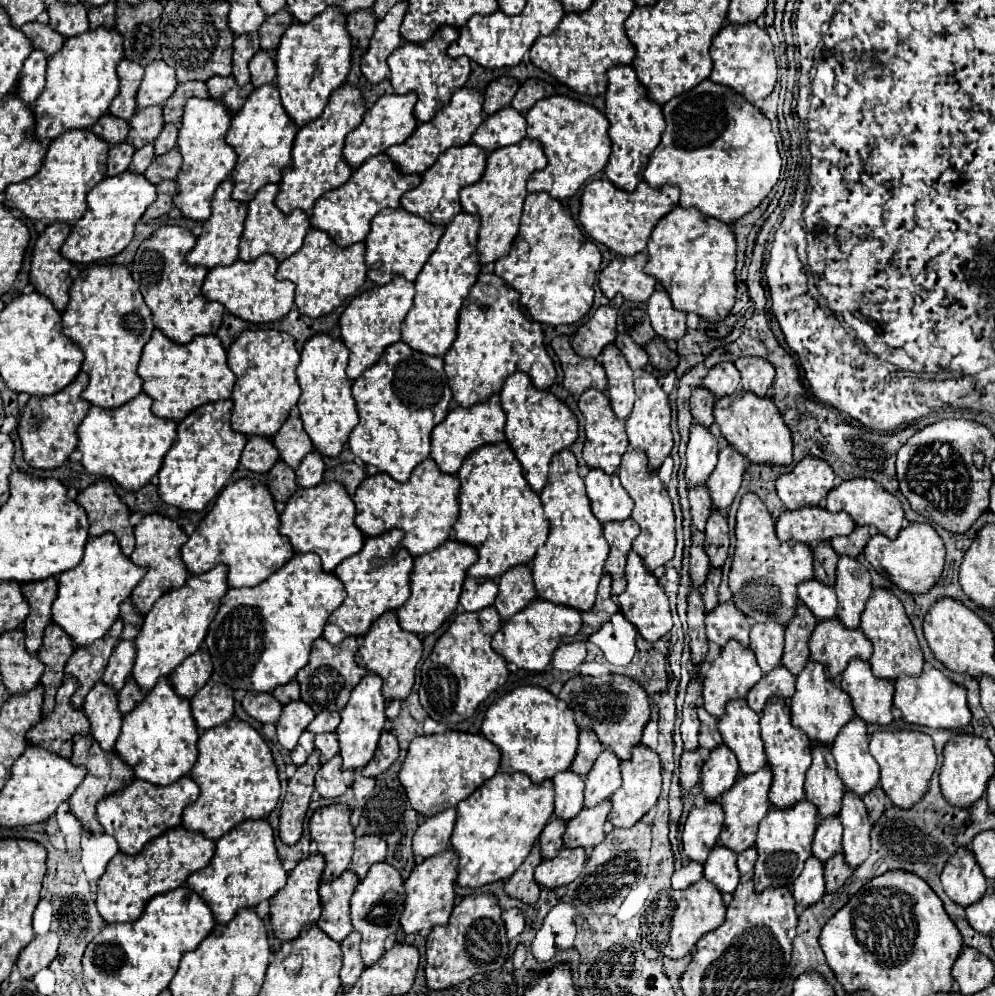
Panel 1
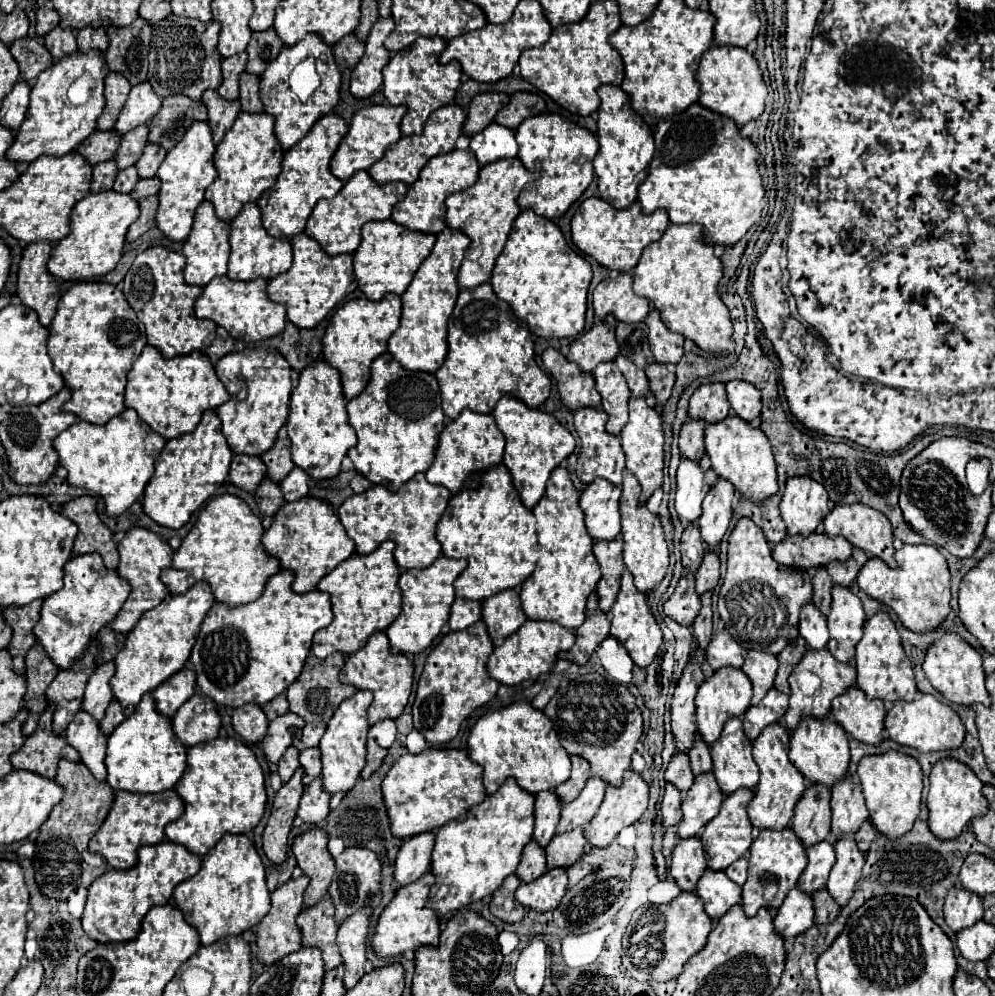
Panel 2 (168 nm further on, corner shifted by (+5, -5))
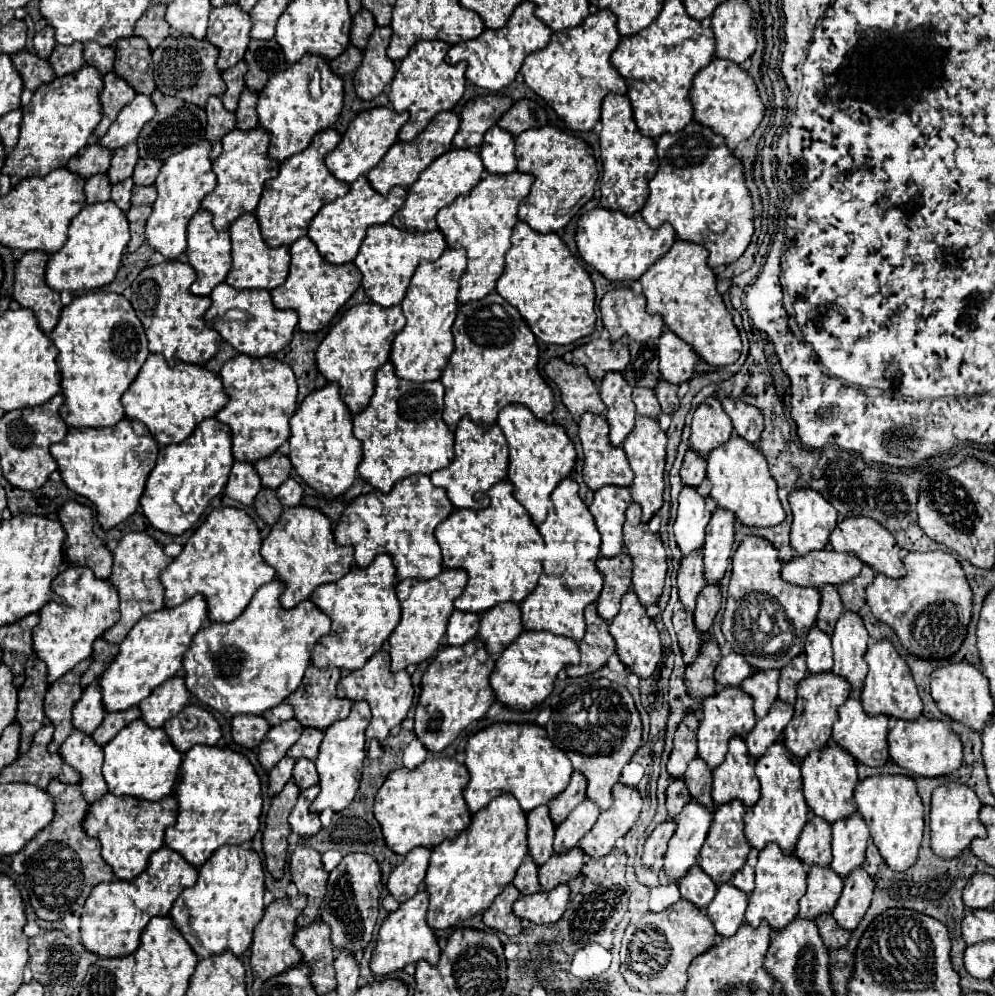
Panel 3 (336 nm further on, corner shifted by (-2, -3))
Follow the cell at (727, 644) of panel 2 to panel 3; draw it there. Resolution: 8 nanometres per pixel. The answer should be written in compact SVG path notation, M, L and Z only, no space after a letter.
M729 653L721 659L721 663L717 665L715 671L715 681L721 687L737 687L743 683L743 679L747 679L751 675L751 667L745 663L745 659L737 653Z

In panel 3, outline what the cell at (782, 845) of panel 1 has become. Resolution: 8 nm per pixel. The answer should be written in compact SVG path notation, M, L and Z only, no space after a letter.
M769 843L759 853L759 861L755 865L755 875L757 875L755 889L749 895L745 921L751 927L759 927L759 923L765 919L771 929L775 929L775 931L785 929L797 917L799 899L801 899L801 895L805 895L805 887L807 887L805 865L795 855L785 855L783 851L779 851L779 847L775 843Z

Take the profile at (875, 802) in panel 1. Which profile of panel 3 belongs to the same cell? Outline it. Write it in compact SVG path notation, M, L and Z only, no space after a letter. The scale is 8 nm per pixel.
M869 845L867 847L867 859L865 859L865 865L863 865L863 869L869 873L869 877L875 877L879 863L881 863L881 857L877 855L877 847Z

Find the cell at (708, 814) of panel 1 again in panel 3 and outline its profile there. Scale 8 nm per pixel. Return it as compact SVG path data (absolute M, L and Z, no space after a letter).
M695 865L693 871L689 871L689 875L685 875L685 879L681 879L679 893L681 893L681 899L689 901L697 909L705 909L713 901L713 897L717 893L717 885L709 879L709 875L705 875Z

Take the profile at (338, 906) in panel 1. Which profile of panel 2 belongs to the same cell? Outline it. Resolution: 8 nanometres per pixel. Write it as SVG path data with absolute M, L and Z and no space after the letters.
M326 895L316 905L306 907L298 915L298 925L302 929L302 945L304 947L320 947L326 971L336 969L342 963L342 955L336 945L338 925L334 921L332 897Z

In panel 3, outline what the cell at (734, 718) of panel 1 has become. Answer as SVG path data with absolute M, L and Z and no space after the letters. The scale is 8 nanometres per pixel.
M743 739L729 741L725 761L713 771L713 801L715 805L739 799L751 807L759 799L759 783L755 777L755 759L749 759Z

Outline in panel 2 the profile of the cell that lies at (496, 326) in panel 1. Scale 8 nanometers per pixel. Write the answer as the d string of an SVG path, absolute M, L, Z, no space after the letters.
M490 283L460 291L460 297L448 321L448 355L444 365L436 371L436 379L440 383L442 409L450 419L456 419L464 409L476 413L490 413L496 401L506 393L522 399L528 407L540 407L548 399L552 387L550 377L534 361L534 343L530 329L518 321L506 301L498 299Z

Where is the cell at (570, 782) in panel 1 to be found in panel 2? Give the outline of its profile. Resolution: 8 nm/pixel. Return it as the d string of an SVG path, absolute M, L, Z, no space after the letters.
M544 791L536 795L536 825L534 825L534 839L546 847L550 843L550 839L556 833L556 827L560 823L562 817L562 801L558 795L554 795L556 791Z

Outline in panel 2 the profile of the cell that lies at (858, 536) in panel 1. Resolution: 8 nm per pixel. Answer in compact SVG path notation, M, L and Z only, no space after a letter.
M854 547L848 561L830 561L826 565L826 569L828 569L834 585L850 585L856 579L858 569L864 565L864 561L868 561L866 553L862 553L862 549L858 549L858 547Z

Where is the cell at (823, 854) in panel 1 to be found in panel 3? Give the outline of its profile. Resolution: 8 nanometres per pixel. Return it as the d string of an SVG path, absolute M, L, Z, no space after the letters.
M811 867L807 877L807 893L799 901L799 917L815 921L819 915L831 913L841 895L843 881L833 875L831 867Z

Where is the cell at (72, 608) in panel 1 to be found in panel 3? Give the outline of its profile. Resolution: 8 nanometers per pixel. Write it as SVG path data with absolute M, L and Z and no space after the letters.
M69 567L53 579L53 597L39 611L39 623L33 627L33 653L47 665L47 683L51 685L93 651L93 641L119 621L117 589L109 581L93 577L89 567Z

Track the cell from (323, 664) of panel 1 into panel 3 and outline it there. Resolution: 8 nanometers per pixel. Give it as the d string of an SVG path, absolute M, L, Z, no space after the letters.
M313 665L305 671L303 677L303 685L291 693L287 697L287 703L293 707L295 711L295 719L303 725L303 727L313 727L313 729L321 729L325 731L329 725L333 725L339 719L345 719L351 711L349 699L337 699L337 683L341 679L341 671L333 671L333 669L315 669Z

